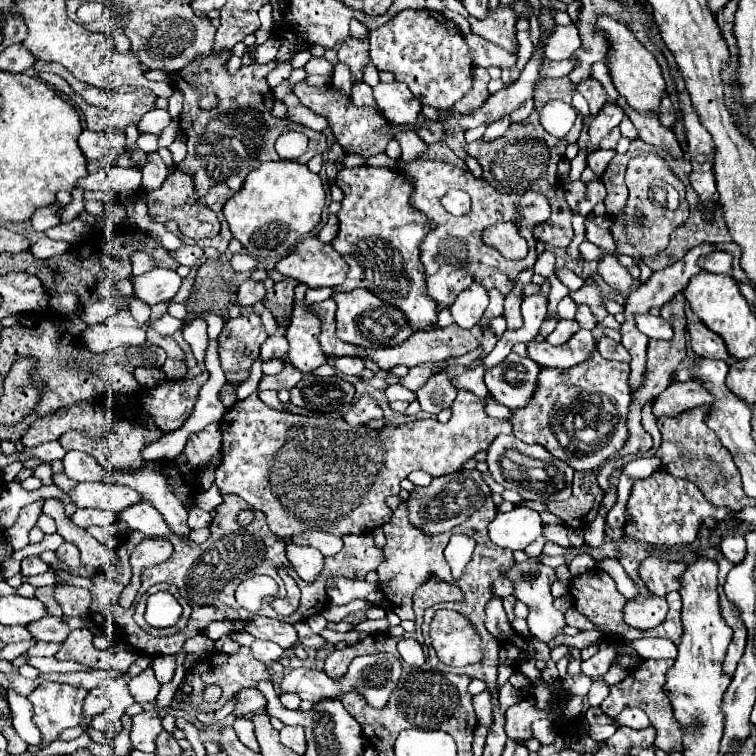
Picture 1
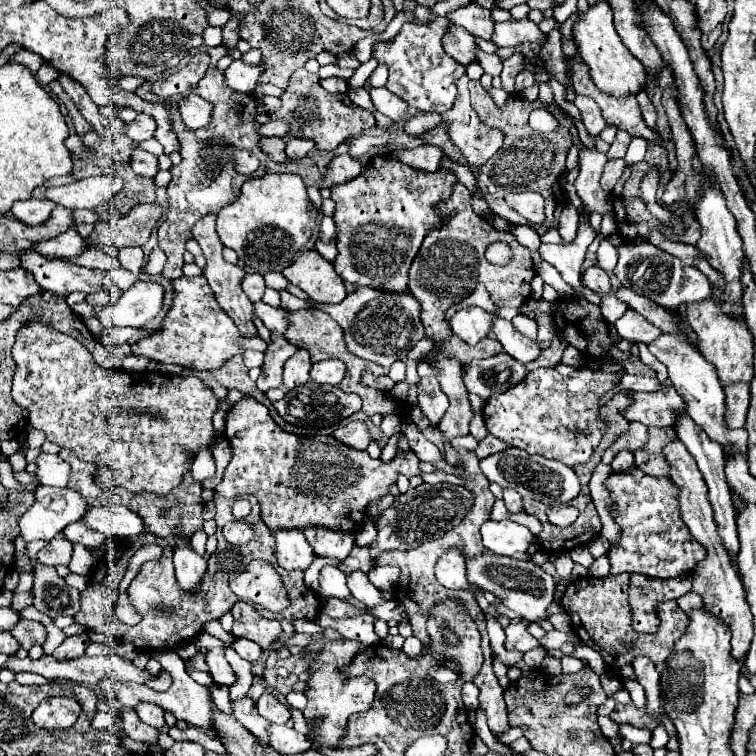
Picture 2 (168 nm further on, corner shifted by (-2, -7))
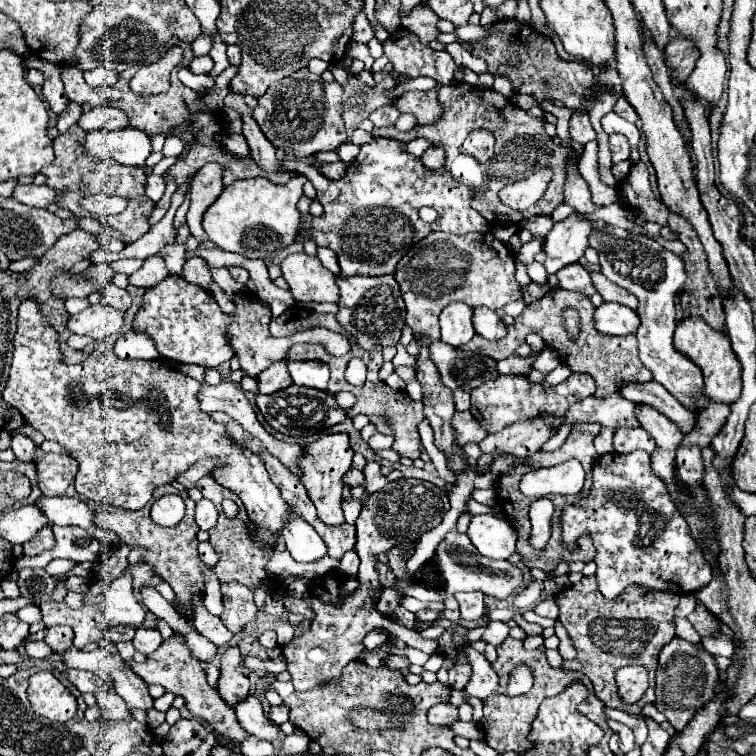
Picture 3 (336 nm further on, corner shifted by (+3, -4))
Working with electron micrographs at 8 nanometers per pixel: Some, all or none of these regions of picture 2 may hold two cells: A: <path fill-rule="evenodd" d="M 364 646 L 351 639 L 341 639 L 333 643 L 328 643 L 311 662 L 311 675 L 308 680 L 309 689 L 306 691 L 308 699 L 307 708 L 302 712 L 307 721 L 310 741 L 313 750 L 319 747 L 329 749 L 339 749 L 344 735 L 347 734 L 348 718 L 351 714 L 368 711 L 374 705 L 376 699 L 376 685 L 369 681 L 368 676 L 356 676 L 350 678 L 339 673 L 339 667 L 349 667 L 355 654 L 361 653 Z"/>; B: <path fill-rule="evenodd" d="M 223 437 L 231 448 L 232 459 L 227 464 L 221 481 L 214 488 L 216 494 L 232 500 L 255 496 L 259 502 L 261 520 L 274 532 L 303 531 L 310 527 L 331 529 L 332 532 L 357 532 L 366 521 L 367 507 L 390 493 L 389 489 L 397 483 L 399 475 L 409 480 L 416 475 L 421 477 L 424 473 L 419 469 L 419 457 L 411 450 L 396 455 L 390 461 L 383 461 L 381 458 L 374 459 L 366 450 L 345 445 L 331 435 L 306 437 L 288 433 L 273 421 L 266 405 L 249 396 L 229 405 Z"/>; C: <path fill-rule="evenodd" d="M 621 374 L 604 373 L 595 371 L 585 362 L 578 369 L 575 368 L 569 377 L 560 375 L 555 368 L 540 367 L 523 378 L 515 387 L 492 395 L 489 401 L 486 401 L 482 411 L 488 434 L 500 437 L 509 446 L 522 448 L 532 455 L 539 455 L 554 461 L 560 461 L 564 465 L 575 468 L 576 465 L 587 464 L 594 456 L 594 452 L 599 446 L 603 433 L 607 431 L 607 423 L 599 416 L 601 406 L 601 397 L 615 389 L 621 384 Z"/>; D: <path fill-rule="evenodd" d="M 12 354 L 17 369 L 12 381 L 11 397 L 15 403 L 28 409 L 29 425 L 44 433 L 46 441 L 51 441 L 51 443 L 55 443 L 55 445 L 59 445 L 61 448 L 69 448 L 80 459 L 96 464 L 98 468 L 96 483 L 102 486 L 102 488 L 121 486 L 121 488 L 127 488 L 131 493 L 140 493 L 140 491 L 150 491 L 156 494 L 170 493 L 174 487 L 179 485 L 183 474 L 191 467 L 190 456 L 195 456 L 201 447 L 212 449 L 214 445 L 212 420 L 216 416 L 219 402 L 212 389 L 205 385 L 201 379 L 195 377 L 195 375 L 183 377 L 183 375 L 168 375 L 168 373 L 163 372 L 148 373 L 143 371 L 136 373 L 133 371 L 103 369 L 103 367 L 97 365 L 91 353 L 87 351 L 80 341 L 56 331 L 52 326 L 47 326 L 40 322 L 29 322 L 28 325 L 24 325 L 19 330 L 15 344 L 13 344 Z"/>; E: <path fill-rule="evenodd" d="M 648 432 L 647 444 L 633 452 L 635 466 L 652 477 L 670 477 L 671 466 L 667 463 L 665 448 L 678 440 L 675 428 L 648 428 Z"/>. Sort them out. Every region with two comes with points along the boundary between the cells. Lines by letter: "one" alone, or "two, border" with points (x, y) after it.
A: one
B: one
C: one
D: one
E: one

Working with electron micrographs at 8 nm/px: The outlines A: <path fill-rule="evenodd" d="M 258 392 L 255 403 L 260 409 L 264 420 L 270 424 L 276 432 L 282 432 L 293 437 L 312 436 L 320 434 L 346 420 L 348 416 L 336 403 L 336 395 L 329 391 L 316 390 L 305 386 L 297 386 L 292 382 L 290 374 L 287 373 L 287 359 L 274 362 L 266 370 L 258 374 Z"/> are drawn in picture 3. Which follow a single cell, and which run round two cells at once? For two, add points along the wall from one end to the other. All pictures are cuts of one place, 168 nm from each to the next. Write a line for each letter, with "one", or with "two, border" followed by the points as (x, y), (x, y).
A: two, border (293, 383), (273, 393), (260, 394)

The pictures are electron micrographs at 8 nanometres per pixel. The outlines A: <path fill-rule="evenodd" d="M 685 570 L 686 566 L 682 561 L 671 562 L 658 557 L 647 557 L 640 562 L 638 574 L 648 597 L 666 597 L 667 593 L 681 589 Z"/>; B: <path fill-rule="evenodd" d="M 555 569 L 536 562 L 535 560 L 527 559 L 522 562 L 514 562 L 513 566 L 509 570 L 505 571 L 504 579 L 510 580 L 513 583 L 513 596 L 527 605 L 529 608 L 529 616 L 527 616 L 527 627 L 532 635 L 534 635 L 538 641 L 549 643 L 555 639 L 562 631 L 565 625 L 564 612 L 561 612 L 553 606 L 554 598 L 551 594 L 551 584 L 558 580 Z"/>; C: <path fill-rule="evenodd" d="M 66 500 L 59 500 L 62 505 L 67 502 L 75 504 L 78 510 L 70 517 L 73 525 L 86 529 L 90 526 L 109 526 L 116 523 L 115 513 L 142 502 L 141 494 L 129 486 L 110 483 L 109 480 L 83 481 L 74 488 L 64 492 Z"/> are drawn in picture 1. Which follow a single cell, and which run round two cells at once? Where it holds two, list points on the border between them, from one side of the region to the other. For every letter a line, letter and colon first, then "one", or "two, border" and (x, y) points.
A: one
B: one
C: two, border (78, 509), (80, 507), (96, 507), (108, 510), (113, 514)

